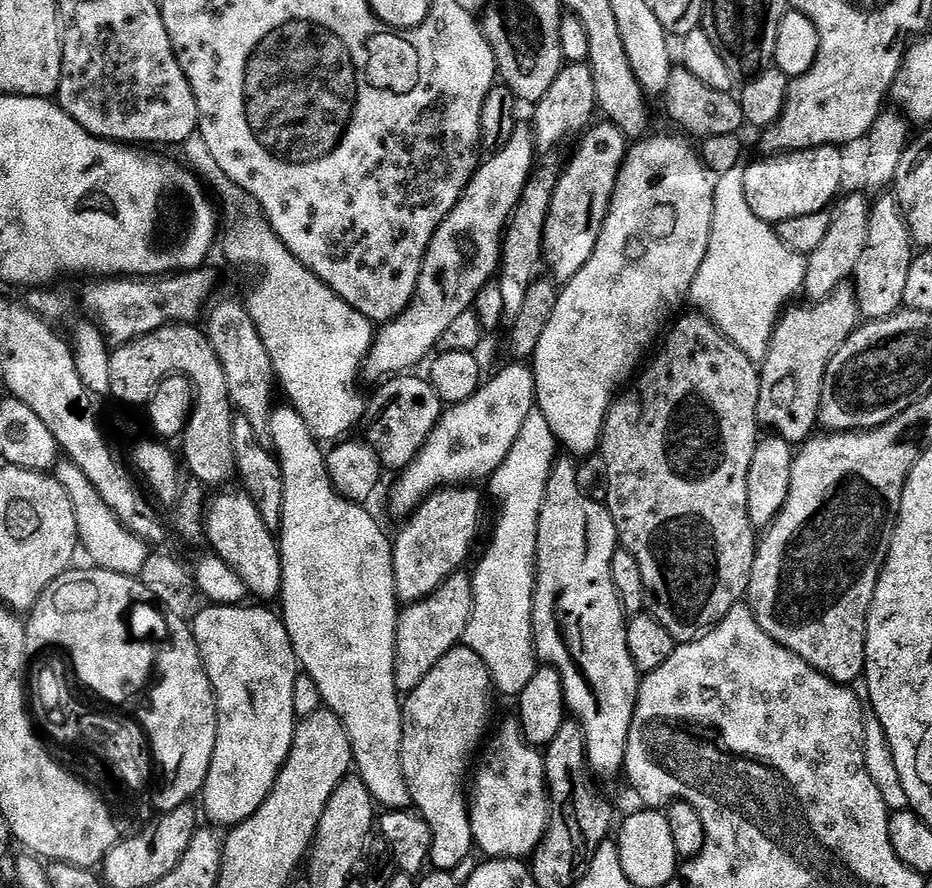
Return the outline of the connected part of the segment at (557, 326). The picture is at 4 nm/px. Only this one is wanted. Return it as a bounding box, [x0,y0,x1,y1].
[530,134,716,458]

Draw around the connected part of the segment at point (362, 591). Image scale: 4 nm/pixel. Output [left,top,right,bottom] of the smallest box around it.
[270,406,412,810]

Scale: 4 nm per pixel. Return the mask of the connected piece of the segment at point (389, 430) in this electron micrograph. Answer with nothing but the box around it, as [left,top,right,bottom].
[367,374,446,474]

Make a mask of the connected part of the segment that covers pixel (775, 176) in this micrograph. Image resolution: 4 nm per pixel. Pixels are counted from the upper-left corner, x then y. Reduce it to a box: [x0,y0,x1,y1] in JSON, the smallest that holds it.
[744,146,844,226]

